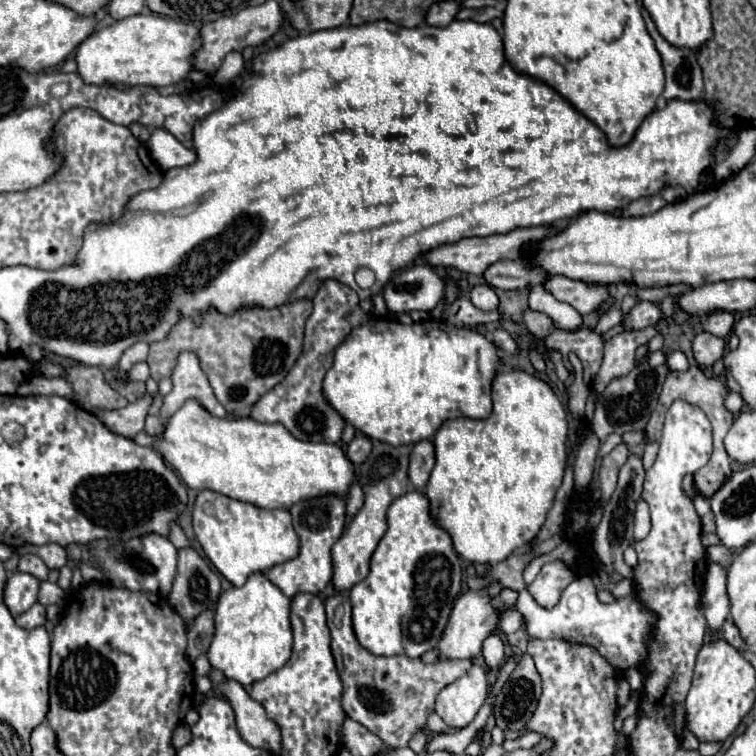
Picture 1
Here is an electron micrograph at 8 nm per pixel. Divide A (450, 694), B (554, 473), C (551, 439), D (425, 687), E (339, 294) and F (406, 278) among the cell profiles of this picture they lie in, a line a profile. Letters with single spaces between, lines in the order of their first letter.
A
B C
D
E
F

